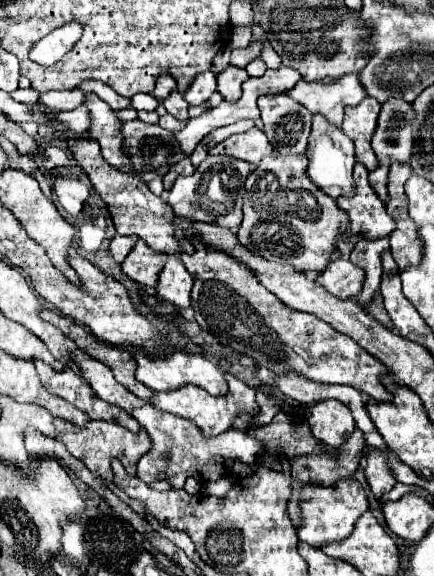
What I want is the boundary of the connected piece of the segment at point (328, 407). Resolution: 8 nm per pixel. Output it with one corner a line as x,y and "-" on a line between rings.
338,400
316,402
306,414
306,420
312,434
330,448
338,448
356,428
350,408

